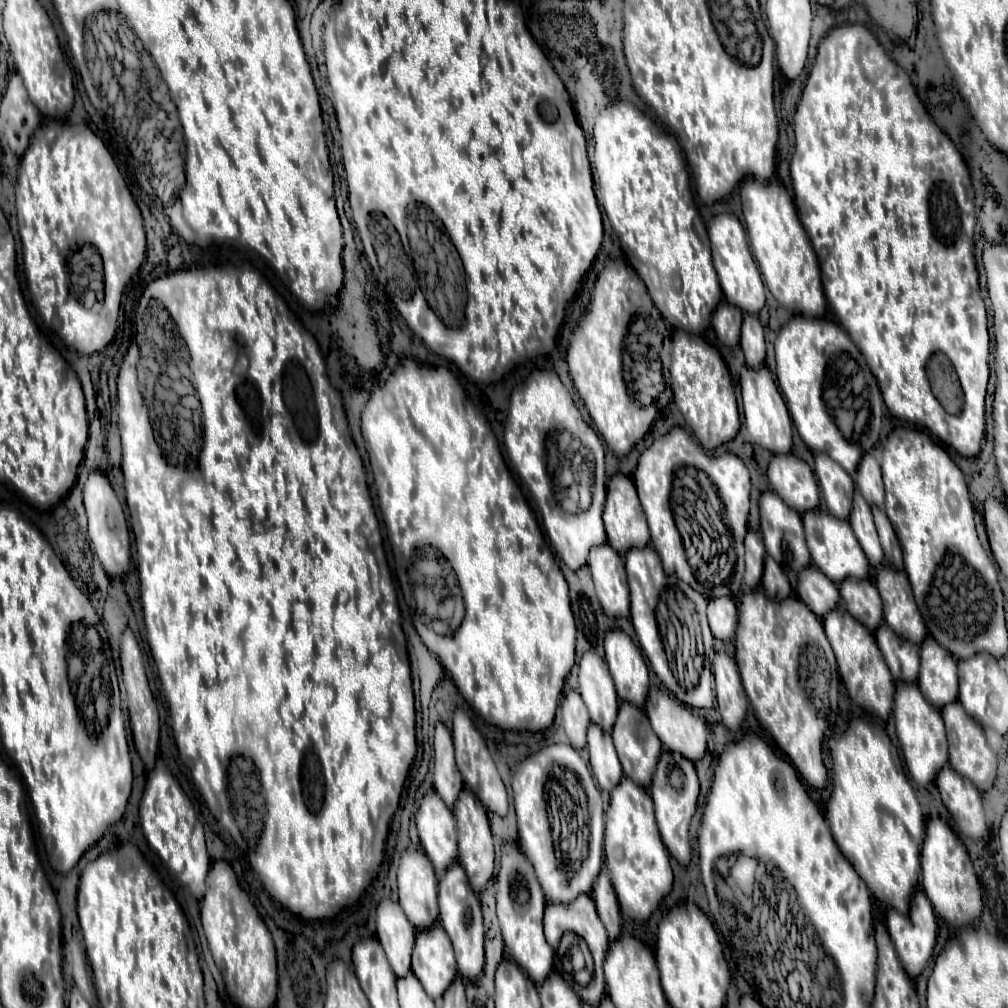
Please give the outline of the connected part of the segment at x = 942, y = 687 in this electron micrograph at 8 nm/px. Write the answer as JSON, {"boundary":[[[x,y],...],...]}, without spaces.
{"boundary":[[[932,637],[920,647],[920,677],[918,687],[922,687],[922,695],[934,703],[934,707],[942,709],[946,703],[956,701],[958,695],[958,667],[956,659],[940,647]]]}

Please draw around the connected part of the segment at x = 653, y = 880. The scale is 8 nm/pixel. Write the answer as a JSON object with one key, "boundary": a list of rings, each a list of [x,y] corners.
{"boundary":[[[628,777],[610,791],[610,807],[604,817],[604,863],[620,913],[624,913],[632,923],[640,925],[648,921],[658,903],[672,891],[670,857],[656,827],[654,803],[648,791]]]}

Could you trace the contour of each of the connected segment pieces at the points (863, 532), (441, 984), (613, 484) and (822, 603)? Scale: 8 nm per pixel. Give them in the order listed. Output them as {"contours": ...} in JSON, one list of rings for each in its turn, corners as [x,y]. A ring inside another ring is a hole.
{"contours":[[[[858,491],[854,493],[854,509],[852,509],[852,515],[848,521],[852,525],[852,531],[854,531],[860,547],[864,549],[864,555],[866,555],[870,567],[878,569],[884,563],[884,553],[882,553],[878,533],[876,533],[876,527],[872,521],[872,509]]],[[[438,923],[430,931],[418,931],[412,951],[412,971],[432,999],[440,999],[456,979],[454,949]]],[[[614,475],[608,481],[608,497],[606,497],[606,505],[604,505],[604,527],[606,527],[606,535],[608,535],[608,545],[614,547],[614,551],[618,551],[620,555],[624,555],[628,549],[632,547],[646,547],[650,541],[650,531],[648,531],[648,523],[644,517],[644,511],[638,503],[638,493],[634,483],[624,477],[624,475]]],[[[814,565],[800,573],[796,591],[802,603],[806,603],[810,611],[814,611],[814,615],[820,619],[826,615],[826,611],[832,611],[840,603],[838,587],[830,583],[830,579],[826,579],[826,575],[822,575]]]]}

